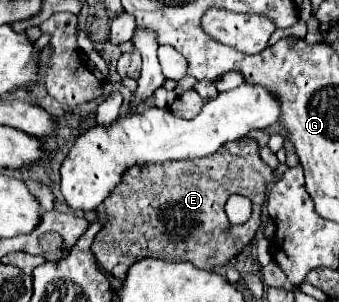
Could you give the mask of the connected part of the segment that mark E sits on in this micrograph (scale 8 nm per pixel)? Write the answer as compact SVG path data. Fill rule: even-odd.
M252 139L230 141L222 145L212 157L200 159L184 159L184 161L166 161L160 165L142 165L132 167L124 173L122 181L112 189L112 193L104 199L104 203L96 209L100 219L108 219L102 231L92 241L92 253L98 265L124 281L128 267L140 261L142 257L156 257L164 261L188 261L198 269L212 271L214 265L230 263L242 249L252 241L256 229L260 227L260 209L266 199L266 185L274 179L274 171L258 155L258 143ZM240 193L252 201L252 217L244 225L228 225L228 217L224 213L224 205L230 195Z

